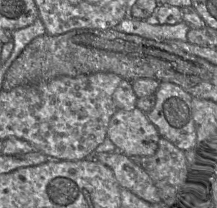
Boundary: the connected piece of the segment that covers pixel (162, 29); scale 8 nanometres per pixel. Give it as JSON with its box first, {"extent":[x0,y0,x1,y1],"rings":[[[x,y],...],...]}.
{"extent":[114,17,190,42],"rings":[[[127,17],[114,29],[124,34],[137,35],[156,42],[163,42],[187,41],[187,33],[190,27],[184,22],[175,25],[161,25],[152,20],[138,20]]]}

